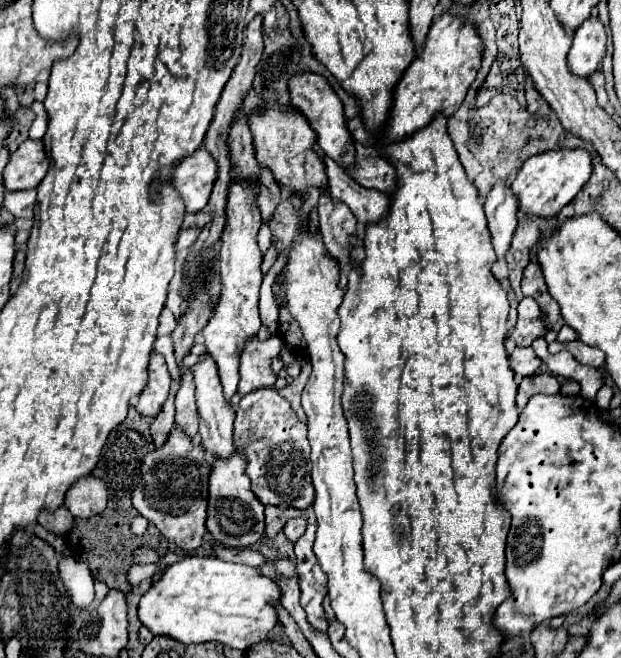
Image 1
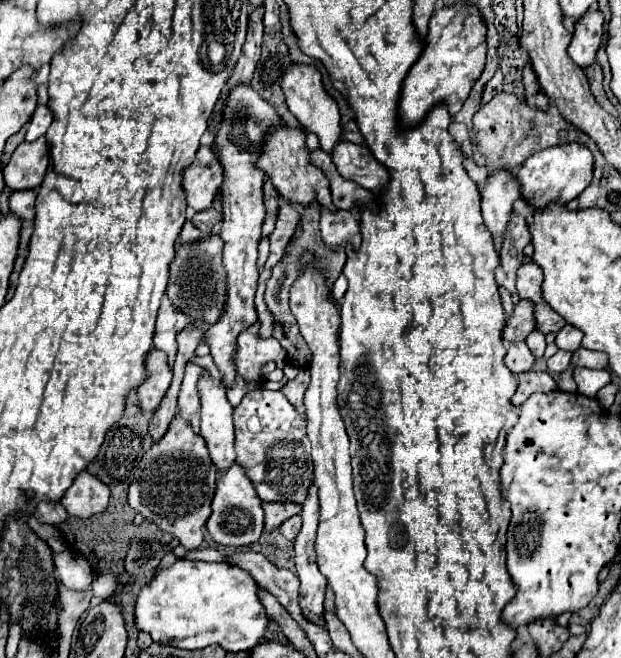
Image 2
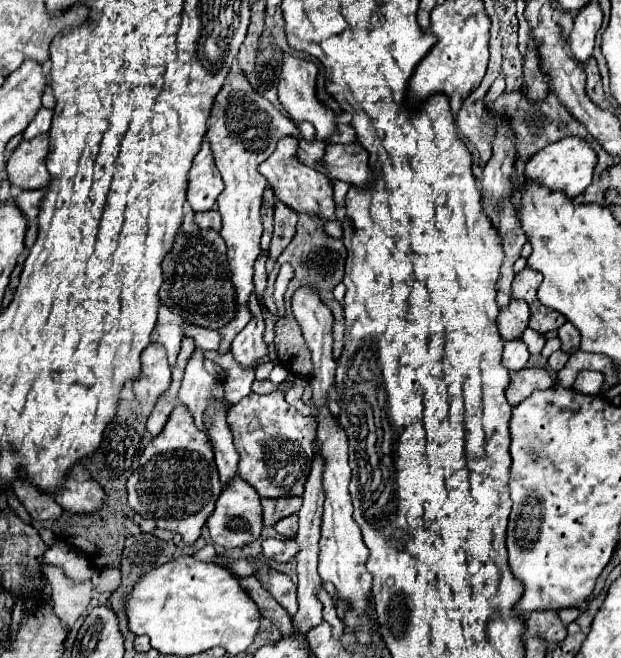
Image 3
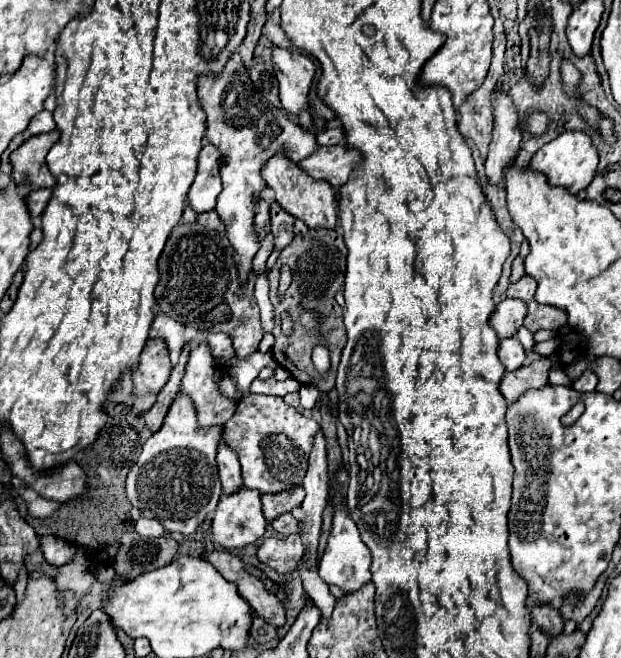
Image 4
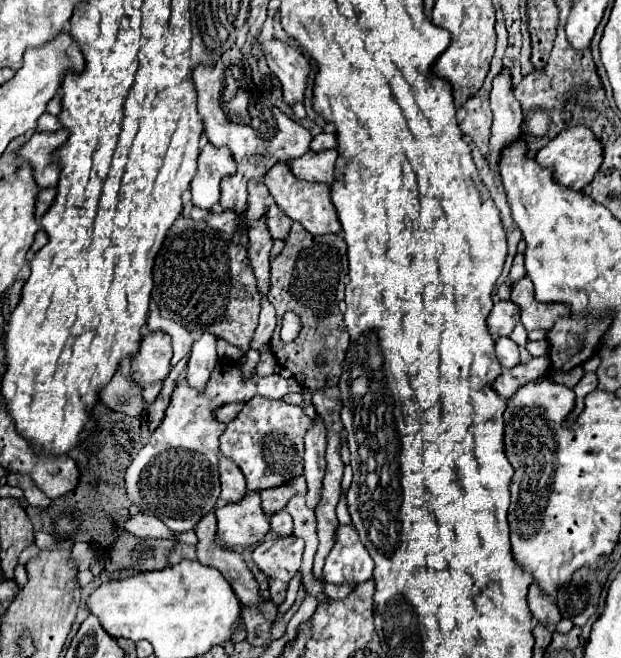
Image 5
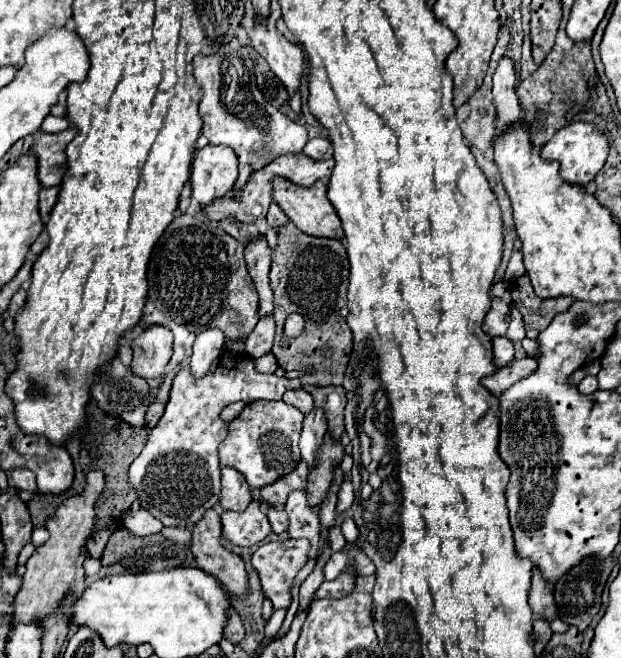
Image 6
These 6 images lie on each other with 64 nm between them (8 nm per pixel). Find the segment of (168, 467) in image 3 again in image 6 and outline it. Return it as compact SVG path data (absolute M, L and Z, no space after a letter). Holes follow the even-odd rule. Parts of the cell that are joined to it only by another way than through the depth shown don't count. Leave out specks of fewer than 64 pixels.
M228 350L212 362L208 374L202 378L192 376L190 364L184 364L174 376L170 400L160 422L148 432L148 442L128 472L132 486L138 490L142 508L164 526L192 528L220 498L218 446L228 434L228 424L220 418L222 408L232 402L250 404L256 400L282 400L286 390L296 388L302 388L299 378L260 374L256 372L252 358L236 358L230 356Z

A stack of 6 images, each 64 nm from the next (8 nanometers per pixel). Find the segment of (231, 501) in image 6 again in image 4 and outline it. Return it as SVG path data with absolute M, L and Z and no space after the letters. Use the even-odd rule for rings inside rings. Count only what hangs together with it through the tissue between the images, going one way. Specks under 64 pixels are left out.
M220 442L218 446L218 470L220 470L220 482L222 482L222 494L236 494L242 488L242 474L240 474L240 462L236 454L230 454L228 446Z

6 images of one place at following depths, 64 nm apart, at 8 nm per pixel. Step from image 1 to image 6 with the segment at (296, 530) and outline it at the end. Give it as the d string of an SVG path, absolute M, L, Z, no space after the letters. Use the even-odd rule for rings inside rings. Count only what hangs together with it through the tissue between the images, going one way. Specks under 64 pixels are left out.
M266 508L266 516L270 520L270 526L272 526L272 532L276 534L282 534L288 530L288 516L284 514L284 508Z

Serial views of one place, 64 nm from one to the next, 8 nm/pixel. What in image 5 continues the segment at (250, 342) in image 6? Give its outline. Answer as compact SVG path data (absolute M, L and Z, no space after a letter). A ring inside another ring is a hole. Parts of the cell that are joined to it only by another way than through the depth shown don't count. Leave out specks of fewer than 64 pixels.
M262 302L262 312L260 312L260 322L256 328L256 334L252 338L252 350L262 350L264 346L268 346L272 332L276 328L276 314L274 314L274 306L270 302Z

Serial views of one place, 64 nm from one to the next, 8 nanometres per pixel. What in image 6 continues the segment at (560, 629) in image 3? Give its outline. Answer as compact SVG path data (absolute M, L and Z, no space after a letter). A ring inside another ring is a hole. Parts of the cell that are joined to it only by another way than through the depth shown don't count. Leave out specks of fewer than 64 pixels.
M540 568L532 570L532 590L530 590L530 606L536 618L544 620L554 620L556 614L556 604L554 604L554 594L550 582L544 580Z

